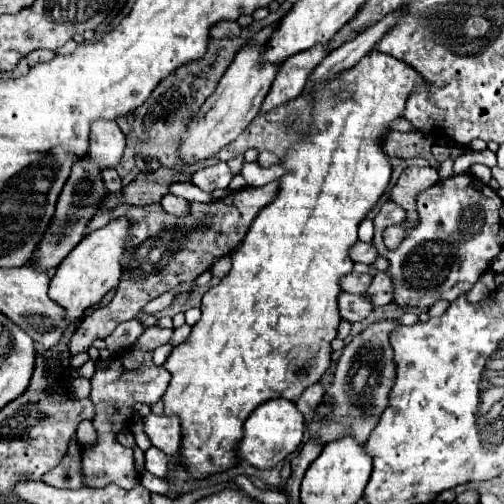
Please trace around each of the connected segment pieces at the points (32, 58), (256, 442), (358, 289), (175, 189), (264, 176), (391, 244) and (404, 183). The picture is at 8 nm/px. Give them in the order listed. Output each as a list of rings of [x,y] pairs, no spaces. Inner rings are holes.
[[[34,50],[34,52],[30,52],[30,54],[26,56],[26,60],[28,60],[30,66],[36,66],[36,64],[40,64],[40,62],[52,60],[54,56],[56,56],[56,54],[50,52],[50,50]]]
[[[276,398],[260,404],[244,424],[244,438],[238,446],[238,456],[256,468],[274,468],[288,454],[296,452],[304,438],[304,416],[292,400]]]
[[[350,272],[350,274],[342,276],[342,280],[340,280],[340,288],[342,288],[344,292],[350,292],[350,294],[364,294],[370,282],[372,282],[372,278],[370,278],[368,274]]]
[[[176,182],[176,184],[172,184],[172,186],[170,186],[170,194],[182,196],[182,198],[186,198],[188,202],[210,202],[210,200],[214,200],[212,194],[196,188],[196,186],[190,184],[190,182]]]
[[[250,162],[250,164],[242,166],[240,174],[246,178],[248,186],[264,186],[264,184],[268,184],[268,182],[278,180],[280,176],[284,176],[286,170],[282,168],[282,164],[270,166],[270,168],[262,168],[256,162]]]
[[[390,228],[386,234],[388,234],[388,236],[384,236],[384,242],[386,242],[386,246],[388,246],[390,250],[394,250],[394,248],[402,242],[402,238],[404,238],[404,234],[406,234],[406,228],[404,228],[404,230],[402,230],[402,228]]]
[[[408,166],[398,182],[392,186],[390,191],[390,200],[396,204],[400,204],[406,212],[408,212],[408,222],[406,226],[414,226],[418,222],[418,212],[416,212],[416,196],[430,188],[430,184],[436,184],[438,178],[438,170],[432,166],[420,168],[420,166]]]

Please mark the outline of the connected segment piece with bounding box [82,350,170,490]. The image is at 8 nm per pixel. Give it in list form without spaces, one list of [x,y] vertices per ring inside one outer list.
[[[126,350],[120,356],[116,356],[108,368],[102,368],[98,364],[96,374],[90,382],[90,400],[96,406],[96,416],[92,420],[96,430],[96,442],[82,450],[82,482],[88,488],[104,488],[108,484],[116,484],[124,490],[130,490],[138,484],[134,454],[132,448],[122,446],[116,440],[116,436],[130,424],[130,418],[134,416],[134,404],[154,404],[164,396],[170,382],[170,374],[162,366],[154,366],[150,352]]]

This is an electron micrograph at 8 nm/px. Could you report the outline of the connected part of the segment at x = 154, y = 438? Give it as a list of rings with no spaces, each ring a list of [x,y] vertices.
[[[148,414],[142,418],[144,434],[150,438],[152,446],[162,450],[164,454],[172,456],[180,450],[182,434],[180,434],[180,420],[178,416],[156,416]]]

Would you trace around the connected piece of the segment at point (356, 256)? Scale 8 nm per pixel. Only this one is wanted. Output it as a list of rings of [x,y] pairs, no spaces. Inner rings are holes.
[[[356,242],[352,248],[350,248],[350,258],[352,262],[362,262],[362,264],[372,264],[378,254],[376,254],[376,248],[372,244],[366,244],[366,242]]]

